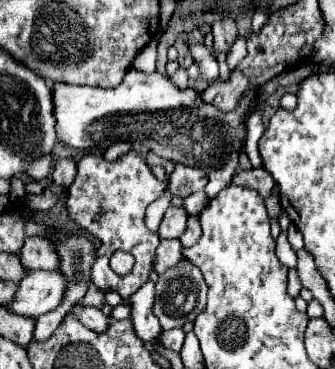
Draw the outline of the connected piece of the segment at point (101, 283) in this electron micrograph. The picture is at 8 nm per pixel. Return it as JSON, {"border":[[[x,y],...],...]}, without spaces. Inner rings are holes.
{"border":[[[134,151],[116,161],[106,161],[100,155],[84,155],[78,161],[78,173],[68,189],[66,203],[74,225],[100,241],[100,247],[96,249],[96,261],[92,265],[92,283],[98,289],[114,289],[124,301],[128,301],[128,297],[132,297],[148,281],[150,271],[154,269],[160,237],[146,227],[144,213],[150,203],[164,195],[164,191],[166,185],[154,177],[146,161]],[[118,249],[132,253],[136,259],[130,275],[116,275],[110,269],[110,257]]]}

